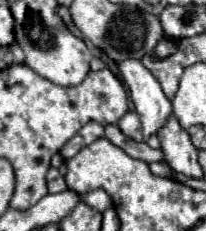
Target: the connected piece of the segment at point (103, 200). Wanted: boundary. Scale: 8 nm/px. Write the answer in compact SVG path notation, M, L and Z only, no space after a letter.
M94 189L94 191L86 193L82 199L84 199L86 205L90 205L90 207L94 207L98 211L104 211L104 209L112 207L112 199L104 189Z

